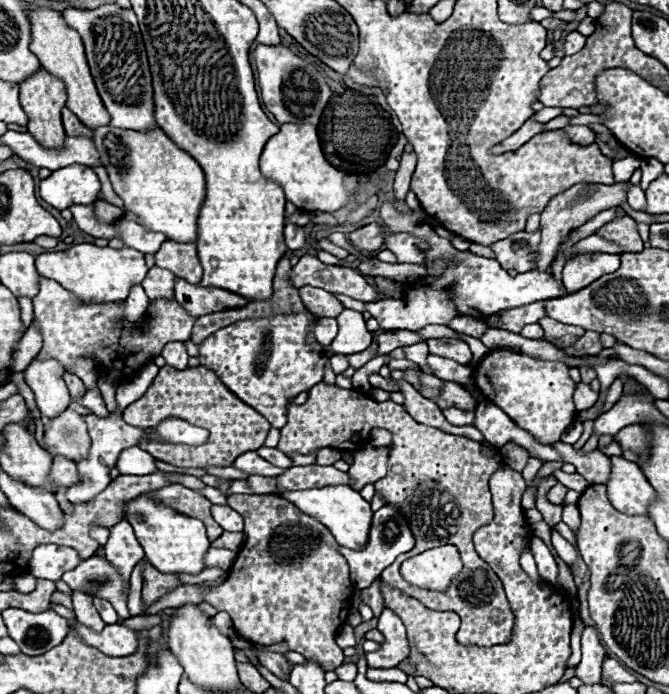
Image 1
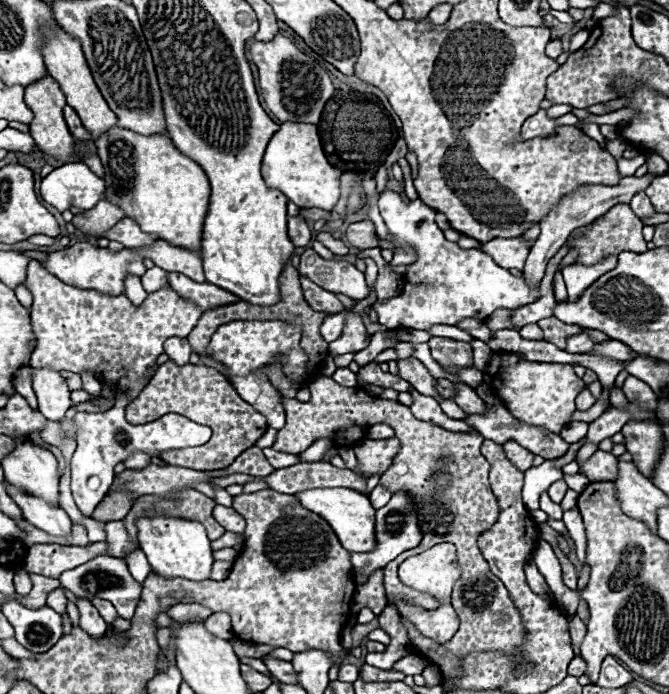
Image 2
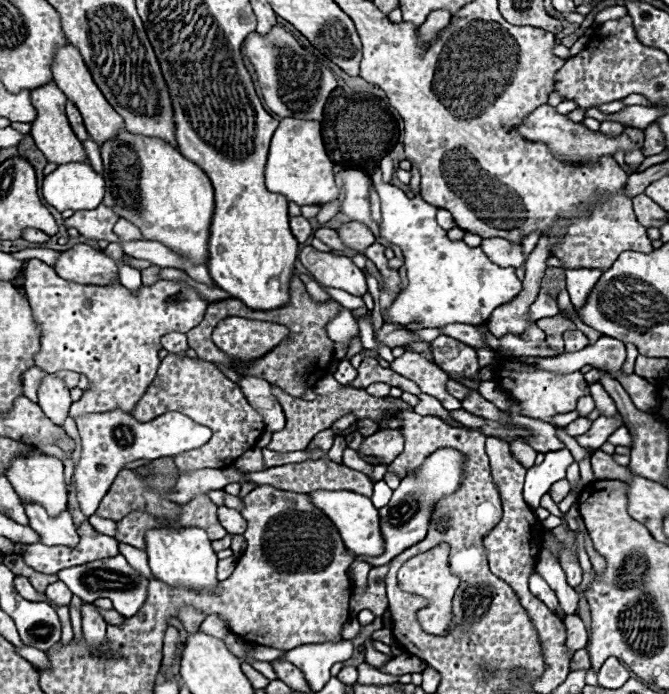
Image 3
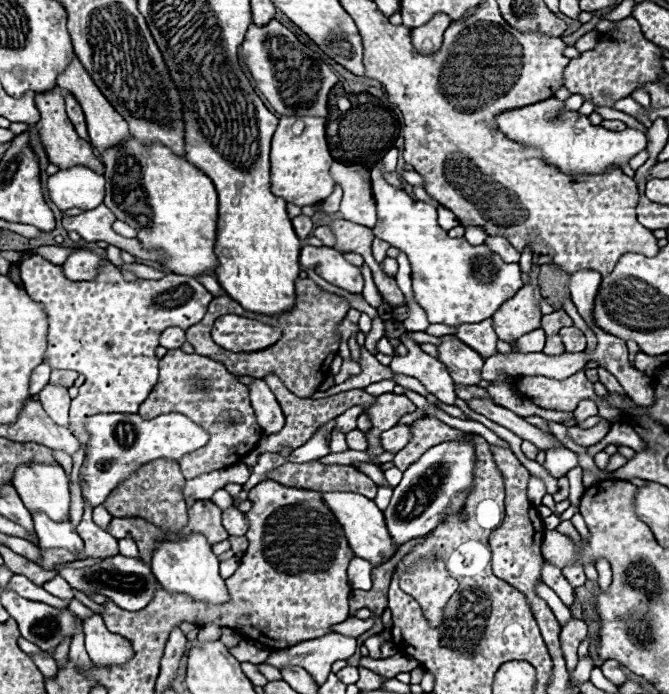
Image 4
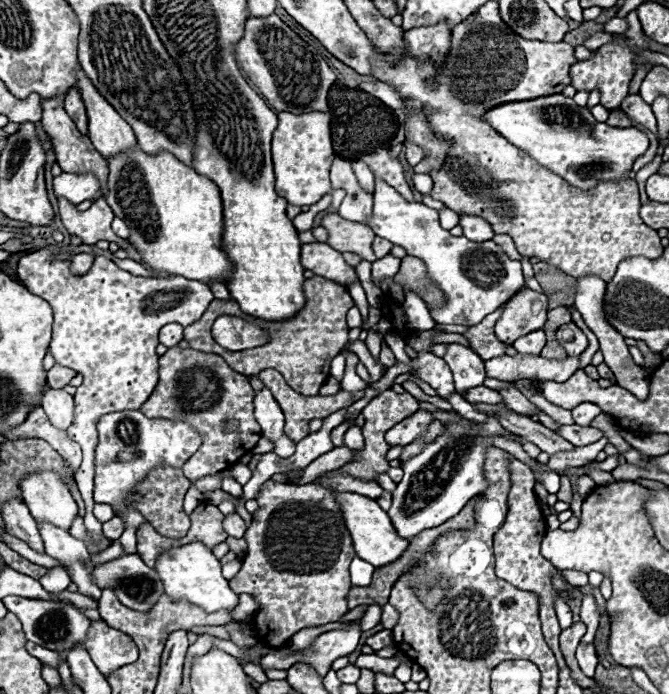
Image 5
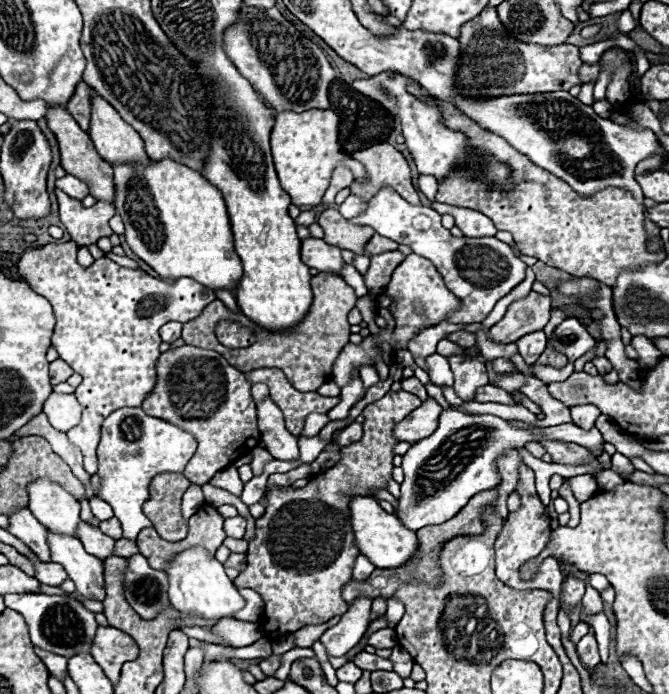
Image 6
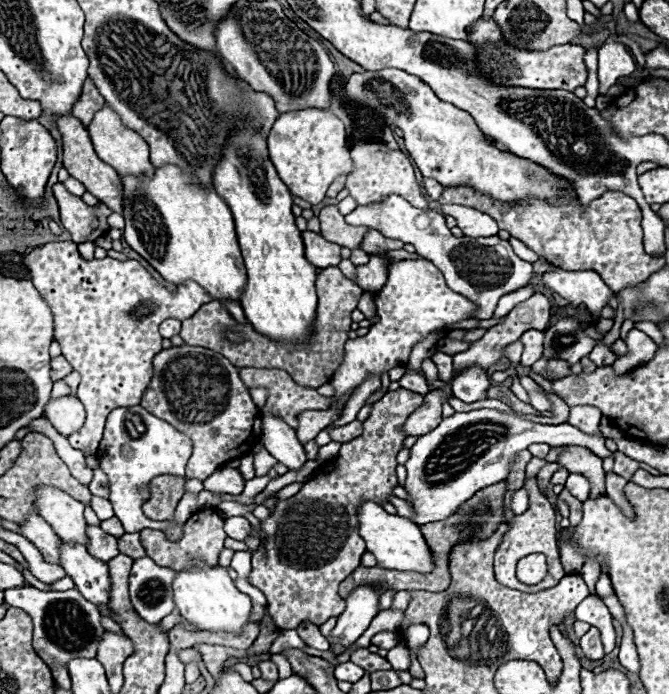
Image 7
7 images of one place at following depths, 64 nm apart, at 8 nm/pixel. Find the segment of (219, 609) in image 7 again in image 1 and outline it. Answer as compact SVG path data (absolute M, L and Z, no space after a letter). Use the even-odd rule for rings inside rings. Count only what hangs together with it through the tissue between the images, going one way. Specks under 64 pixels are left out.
M146 492L124 502L124 518L132 524L138 542L146 552L146 560L164 574L198 574L204 570L204 554L210 548L206 528L200 520L184 516L154 500L156 492Z

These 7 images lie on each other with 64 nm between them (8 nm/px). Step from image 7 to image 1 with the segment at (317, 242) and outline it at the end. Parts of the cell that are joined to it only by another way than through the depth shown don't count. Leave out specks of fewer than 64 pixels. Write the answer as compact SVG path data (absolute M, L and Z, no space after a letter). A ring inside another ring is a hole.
M302 256L300 262L290 272L290 284L302 288L306 284L324 288L328 292L338 292L360 302L382 300L376 288L372 288L356 270L344 266L322 264L314 256Z

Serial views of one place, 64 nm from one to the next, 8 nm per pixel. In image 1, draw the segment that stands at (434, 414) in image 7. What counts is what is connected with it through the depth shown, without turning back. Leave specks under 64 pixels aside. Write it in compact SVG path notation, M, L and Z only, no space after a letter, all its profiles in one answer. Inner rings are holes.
M366 444L364 448L354 452L354 464L348 470L352 476L352 488L362 490L366 484L374 484L386 476L386 460L388 460L388 446L374 448Z

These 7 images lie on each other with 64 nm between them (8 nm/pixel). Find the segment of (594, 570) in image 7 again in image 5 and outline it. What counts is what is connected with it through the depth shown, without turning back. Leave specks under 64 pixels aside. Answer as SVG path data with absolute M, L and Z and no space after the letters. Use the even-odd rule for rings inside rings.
M586 596L582 600L582 608L580 608L580 618L582 622L588 626L588 632L586 636L582 638L582 644L590 644L594 640L594 632L598 628L598 620L600 620L600 612L598 612L598 606L594 602L592 596Z

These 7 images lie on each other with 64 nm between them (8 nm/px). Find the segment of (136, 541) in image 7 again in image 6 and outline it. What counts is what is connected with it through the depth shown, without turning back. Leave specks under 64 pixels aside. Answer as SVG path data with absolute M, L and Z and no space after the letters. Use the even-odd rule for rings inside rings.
M120 538L120 540L116 540L116 544L114 544L114 556L124 556L124 558L128 558L128 556L132 556L132 554L138 554L139 549L136 546L136 542L128 542L128 540L124 540L124 538Z

